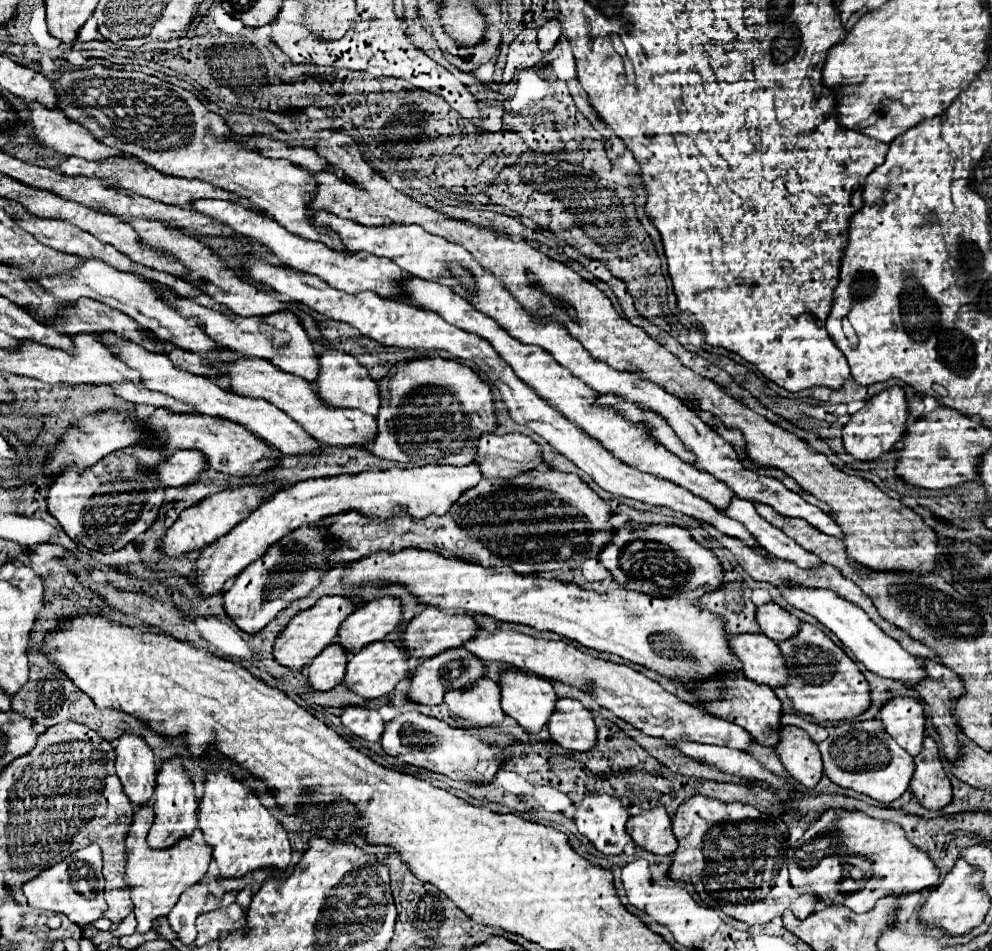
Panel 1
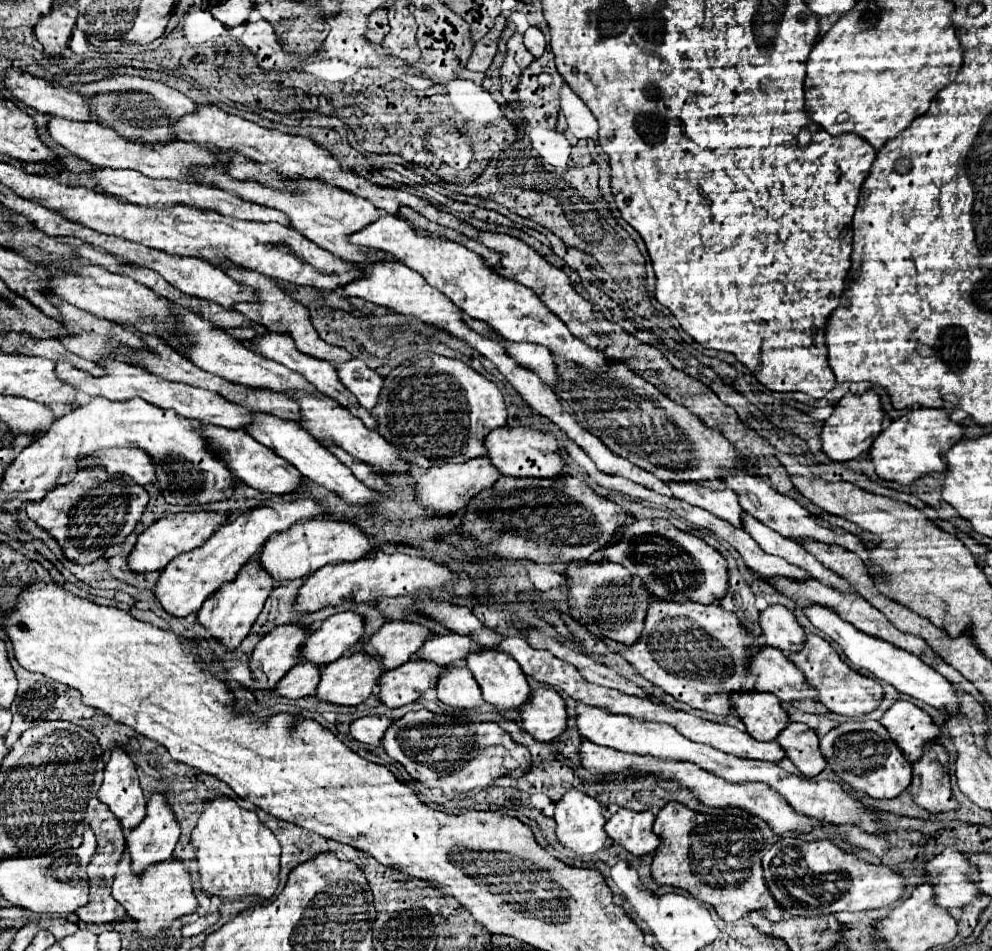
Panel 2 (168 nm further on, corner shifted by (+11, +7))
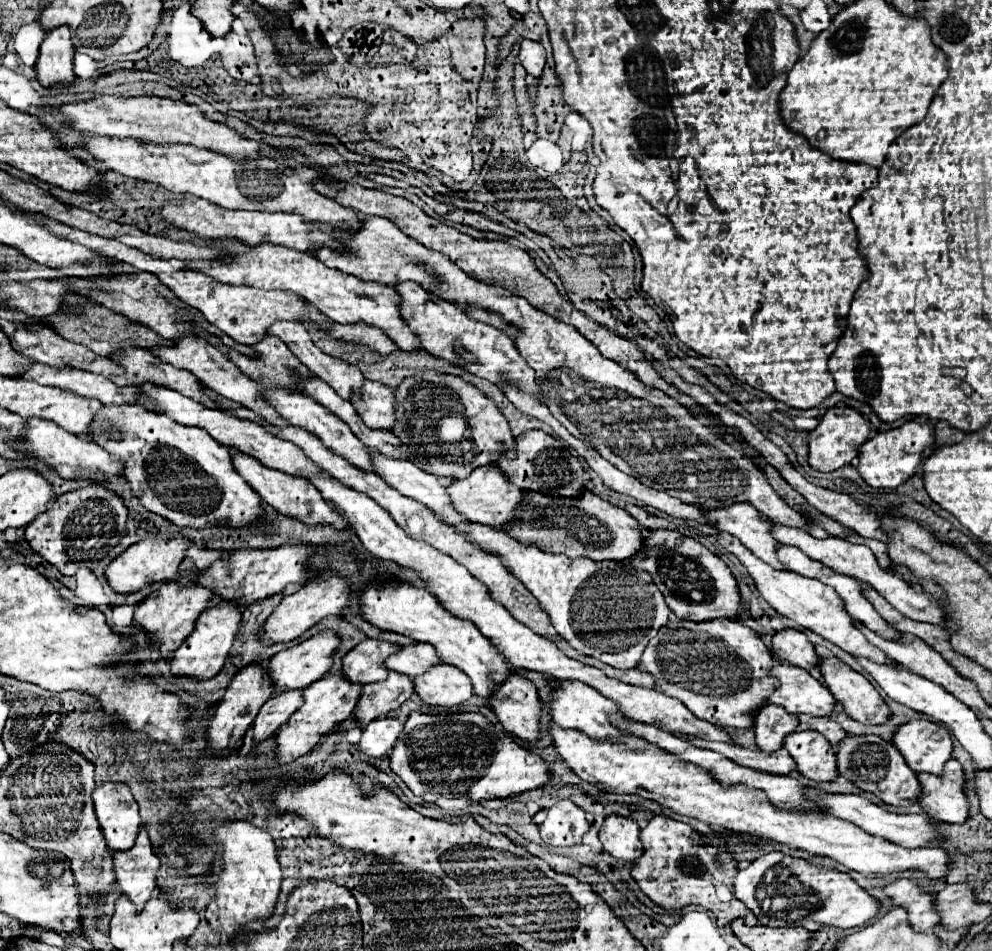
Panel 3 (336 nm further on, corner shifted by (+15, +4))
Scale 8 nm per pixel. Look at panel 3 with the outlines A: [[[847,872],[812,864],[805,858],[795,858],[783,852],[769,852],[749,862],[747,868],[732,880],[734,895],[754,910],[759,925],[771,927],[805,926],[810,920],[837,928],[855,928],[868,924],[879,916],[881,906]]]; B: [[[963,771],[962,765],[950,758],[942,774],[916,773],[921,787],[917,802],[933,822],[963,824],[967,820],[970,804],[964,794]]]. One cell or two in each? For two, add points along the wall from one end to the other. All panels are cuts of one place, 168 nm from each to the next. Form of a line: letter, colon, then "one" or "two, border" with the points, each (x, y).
A: one
B: one

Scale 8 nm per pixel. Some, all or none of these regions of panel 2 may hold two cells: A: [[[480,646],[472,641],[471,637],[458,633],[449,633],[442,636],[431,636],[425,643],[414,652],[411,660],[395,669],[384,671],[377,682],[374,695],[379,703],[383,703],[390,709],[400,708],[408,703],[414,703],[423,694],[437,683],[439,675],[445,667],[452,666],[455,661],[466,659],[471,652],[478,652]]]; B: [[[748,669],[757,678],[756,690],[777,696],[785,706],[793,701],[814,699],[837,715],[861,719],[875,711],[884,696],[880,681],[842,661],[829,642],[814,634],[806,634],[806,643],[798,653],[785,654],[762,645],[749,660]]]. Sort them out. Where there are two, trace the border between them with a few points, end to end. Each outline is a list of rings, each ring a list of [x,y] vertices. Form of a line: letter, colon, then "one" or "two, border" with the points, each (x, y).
A: two, border (411, 658), (435, 662), (444, 667)
B: two, border (788, 654), (788, 658), (803, 673), (805, 681), (817, 692), (817, 699)

